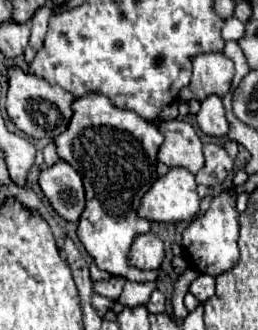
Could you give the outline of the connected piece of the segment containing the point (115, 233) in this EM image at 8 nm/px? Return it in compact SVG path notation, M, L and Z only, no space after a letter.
M87 94L87 96L75 98L71 102L71 110L73 110L73 116L71 116L67 130L63 134L55 136L53 142L55 142L59 158L69 162L83 178L87 202L85 202L85 210L77 224L77 236L79 236L81 244L85 246L87 254L95 260L95 264L101 270L123 276L131 282L151 282L151 280L155 280L157 272L145 272L139 268L131 268L127 262L127 254L129 254L129 248L131 248L135 236L151 230L151 222L137 216L137 204L141 202L141 196L149 190L149 184L153 184L153 180L157 180L155 164L157 164L157 150L163 142L163 136L157 130L157 126L145 122L141 116L137 116L131 110L115 108L101 94Z

